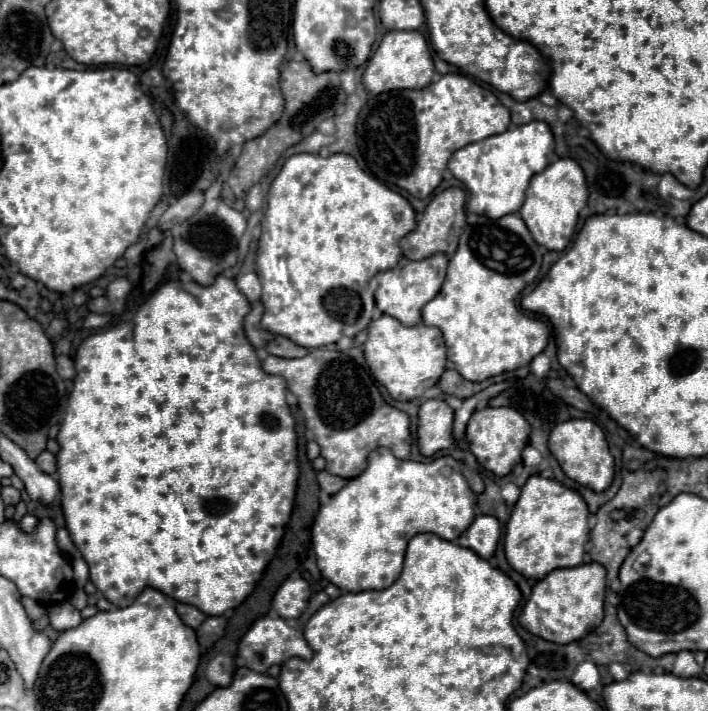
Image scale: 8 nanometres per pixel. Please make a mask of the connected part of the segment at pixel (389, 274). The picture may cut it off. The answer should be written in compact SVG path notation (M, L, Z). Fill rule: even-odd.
M443 253L433 255L423 261L409 261L401 257L397 267L383 271L375 276L376 286L375 303L381 309L381 313L395 317L403 325L417 325L421 323L421 309L425 303L429 303L441 289L441 283L445 281L445 271L447 271L447 257Z

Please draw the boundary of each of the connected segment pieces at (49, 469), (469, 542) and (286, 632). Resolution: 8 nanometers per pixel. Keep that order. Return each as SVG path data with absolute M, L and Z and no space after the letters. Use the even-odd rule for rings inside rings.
M43 451L43 453L35 459L35 463L37 463L37 467L39 467L41 471L45 471L45 473L49 473L49 475L55 475L55 471L57 471L55 455L49 453L49 451Z
M477 515L469 529L465 529L459 535L457 543L477 551L477 555L481 555L483 559L489 559L495 553L499 537L501 537L499 521L491 515Z
M265 615L261 619L257 619L249 627L249 631L243 635L243 639L239 641L236 664L238 667L249 667L251 671L257 671L257 673L267 673L269 667L283 663L283 655L285 655L285 661L291 659L291 657L311 659L313 651L307 645L307 641L305 641L305 637L303 637L301 631L289 627L285 623L285 619L281 619L281 617L269 617L269 615Z

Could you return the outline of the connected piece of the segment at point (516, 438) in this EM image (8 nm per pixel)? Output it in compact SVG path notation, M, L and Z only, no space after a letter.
M485 407L481 411L475 411L467 423L467 441L469 441L469 449L471 453L477 457L479 465L485 467L487 471L505 477L513 471L513 467L517 463L521 463L521 451L527 445L531 427L525 421L525 417L521 413L517 413L515 409L509 407Z

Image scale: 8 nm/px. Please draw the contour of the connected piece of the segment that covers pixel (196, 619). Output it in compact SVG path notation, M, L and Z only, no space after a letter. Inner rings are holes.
M177 603L175 609L177 609L177 613L181 615L181 621L183 621L185 625L189 625L191 629L197 629L197 627L205 621L205 617L207 617L205 613L197 611L197 607L189 607L189 605L185 605L185 603Z

